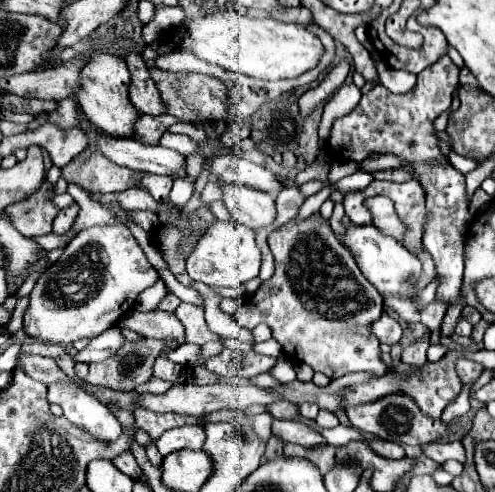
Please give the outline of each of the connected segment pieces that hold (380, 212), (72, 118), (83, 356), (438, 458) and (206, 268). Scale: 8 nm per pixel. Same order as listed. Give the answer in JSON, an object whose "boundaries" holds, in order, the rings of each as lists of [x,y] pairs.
{"boundaries":[[[[375,196],[375,198],[367,200],[367,206],[373,214],[373,226],[377,226],[379,232],[383,232],[387,236],[393,236],[401,242],[401,238],[405,234],[405,226],[399,220],[391,200],[387,200],[385,196]]],[[[61,100],[59,110],[49,114],[49,122],[61,128],[77,128],[77,120],[79,120],[79,112],[75,110],[73,100]]],[[[111,328],[111,332],[103,332],[103,336],[97,336],[95,340],[91,340],[85,350],[77,352],[73,356],[73,362],[75,364],[77,362],[85,362],[85,364],[101,362],[101,358],[107,358],[107,354],[113,354],[123,342],[125,338],[121,336],[119,328]]],[[[459,440],[453,442],[433,442],[433,444],[423,444],[421,446],[423,454],[431,460],[435,460],[437,464],[443,464],[447,460],[459,460],[465,462],[465,450],[463,444]]],[[[235,220],[215,222],[213,226],[209,226],[205,236],[199,240],[199,246],[187,258],[187,274],[191,276],[191,280],[217,288],[243,286],[245,282],[257,278],[259,266],[261,266],[261,252],[255,244],[255,232],[243,228],[241,224],[235,224]]]]}

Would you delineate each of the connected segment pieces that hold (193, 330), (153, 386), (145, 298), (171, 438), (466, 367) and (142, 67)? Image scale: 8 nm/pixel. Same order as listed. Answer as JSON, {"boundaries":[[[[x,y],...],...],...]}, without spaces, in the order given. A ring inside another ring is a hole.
{"boundaries":[[[[181,302],[181,304],[177,306],[177,310],[175,310],[175,316],[177,316],[179,322],[185,326],[187,342],[197,344],[197,346],[203,346],[203,344],[209,342],[209,340],[217,340],[217,334],[213,334],[213,332],[207,328],[203,308],[195,308],[195,306],[191,306],[191,304]]],[[[153,380],[153,382],[147,382],[145,386],[141,388],[135,388],[135,392],[141,396],[141,394],[163,394],[167,388],[171,388],[169,382],[165,380]]],[[[159,276],[159,280],[151,288],[147,288],[141,296],[137,297],[137,310],[143,310],[143,312],[155,310],[165,294],[167,294],[167,286],[165,286],[163,278]]],[[[195,424],[195,426],[177,426],[177,428],[165,430],[155,444],[157,444],[161,456],[167,456],[181,448],[199,450],[203,446],[203,442],[205,442],[205,430],[203,430],[203,426]]],[[[457,358],[455,360],[455,370],[457,374],[461,376],[461,384],[467,386],[467,384],[473,384],[477,380],[477,362],[473,360],[467,360],[467,358]]],[[[131,54],[127,56],[127,68],[131,72],[131,88],[129,88],[129,96],[131,102],[135,104],[135,108],[141,114],[151,114],[151,116],[159,116],[167,112],[167,106],[149,74],[149,68],[145,64],[145,60],[141,58],[141,54]]]]}

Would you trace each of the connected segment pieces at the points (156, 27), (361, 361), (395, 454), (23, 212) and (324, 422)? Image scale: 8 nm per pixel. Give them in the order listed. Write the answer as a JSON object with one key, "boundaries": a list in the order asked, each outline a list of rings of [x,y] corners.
{"boundaries":[[[[181,6],[175,8],[157,8],[155,18],[151,20],[149,26],[143,26],[143,42],[151,44],[161,32],[169,28],[177,28],[179,22],[185,20],[185,12]]],[[[319,212],[305,220],[289,222],[277,232],[269,234],[269,248],[275,254],[275,274],[271,280],[259,286],[259,290],[245,306],[237,308],[237,324],[245,330],[253,330],[261,322],[267,324],[273,332],[273,338],[283,346],[285,353],[309,364],[315,372],[321,372],[331,380],[349,372],[369,372],[373,376],[383,376],[387,366],[381,360],[379,340],[369,332],[373,320],[383,314],[383,298],[379,292],[375,292],[375,286],[363,278],[353,256],[333,234],[329,222]]],[[[373,440],[371,448],[375,454],[383,456],[383,458],[405,458],[405,450],[401,444],[395,442],[387,442],[387,440]]],[[[31,196],[9,206],[9,212],[13,216],[15,228],[27,236],[43,236],[53,230],[53,218],[57,216],[57,208],[51,199],[45,199],[43,196]]],[[[319,410],[319,416],[317,416],[317,420],[315,420],[321,428],[335,428],[339,422],[337,422],[337,418],[335,418],[335,414],[333,412],[327,412],[327,410]]]]}

